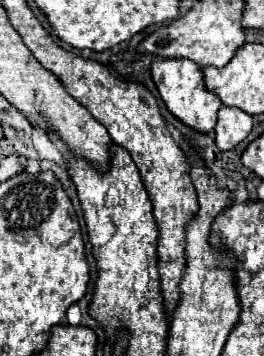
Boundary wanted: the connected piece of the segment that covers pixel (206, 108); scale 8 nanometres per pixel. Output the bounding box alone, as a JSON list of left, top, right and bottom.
[152,60,222,132]

